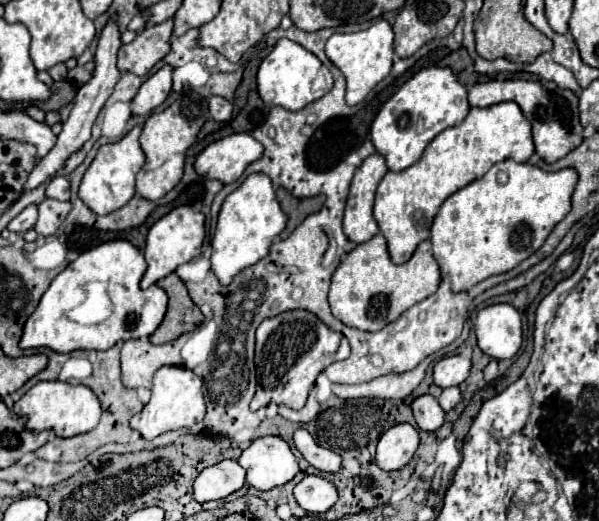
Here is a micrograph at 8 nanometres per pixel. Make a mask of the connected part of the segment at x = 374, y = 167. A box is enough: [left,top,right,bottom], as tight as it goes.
[344,153,388,243]

